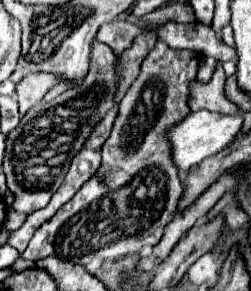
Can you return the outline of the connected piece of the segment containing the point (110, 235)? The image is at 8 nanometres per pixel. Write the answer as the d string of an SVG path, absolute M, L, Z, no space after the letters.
M163 41L151 49L151 53L141 63L141 73L135 83L129 87L125 97L119 103L119 113L113 123L111 137L103 145L103 165L101 169L73 195L63 209L57 211L51 221L45 221L27 246L27 260L37 262L49 255L59 255L63 261L87 265L97 259L119 259L129 253L139 253L143 247L157 245L167 223L173 221L177 203L183 195L183 185L177 179L177 169L171 163L169 143L165 137L165 129L181 121L191 109L187 107L189 83L197 75L199 55L187 49L171 49Z

